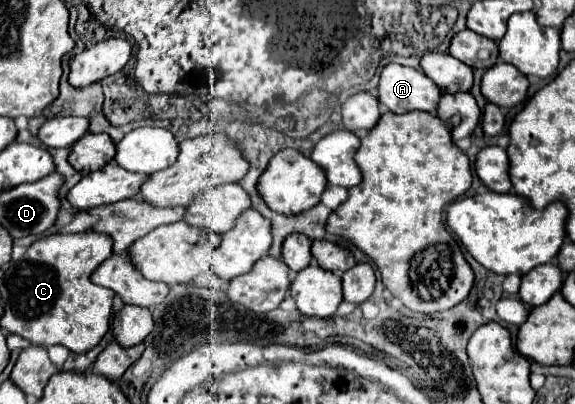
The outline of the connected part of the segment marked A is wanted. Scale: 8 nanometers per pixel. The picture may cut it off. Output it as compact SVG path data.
M388 64L380 74L376 98L394 114L410 110L432 112L438 106L440 90L424 72L400 64Z

